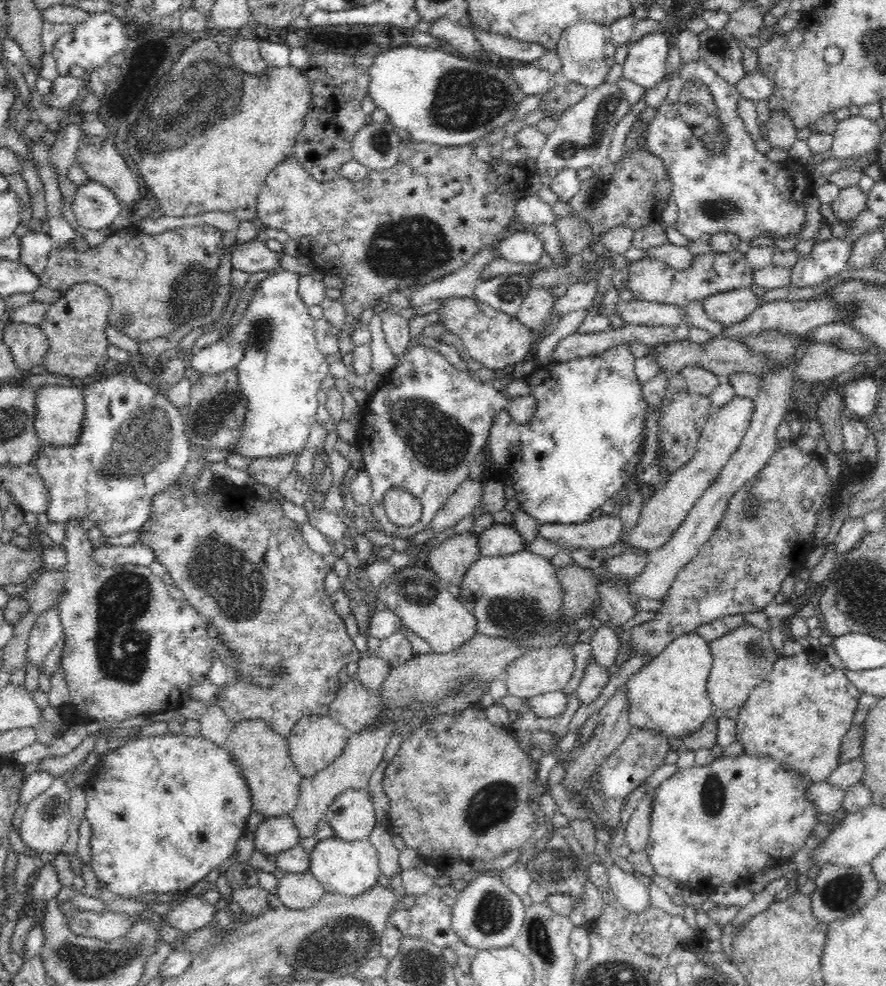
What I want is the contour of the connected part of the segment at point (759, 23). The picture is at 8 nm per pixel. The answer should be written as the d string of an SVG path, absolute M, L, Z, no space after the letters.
M749 2L747 4L742 5L742 8L738 8L735 12L730 13L730 22L724 30L730 33L730 35L734 35L736 39L742 39L746 36L759 36L760 30L765 27L764 25L764 13L770 11L764 11L761 6L756 6L753 2Z

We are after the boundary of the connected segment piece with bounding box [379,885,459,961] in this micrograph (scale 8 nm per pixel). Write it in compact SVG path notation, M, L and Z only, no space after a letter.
M434 885L429 892L417 896L416 903L408 909L398 909L389 917L384 932L380 939L379 956L384 956L386 960L392 960L398 954L397 939L399 936L413 936L414 938L424 938L429 940L444 950L444 948L453 947L459 941L459 936L451 926L451 917L454 904L458 901L459 892L451 885Z

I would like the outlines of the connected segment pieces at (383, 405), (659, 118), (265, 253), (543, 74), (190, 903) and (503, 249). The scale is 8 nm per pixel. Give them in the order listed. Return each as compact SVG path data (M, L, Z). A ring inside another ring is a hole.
M418 344L410 346L405 351L398 365L387 375L376 391L369 397L363 408L359 433L366 448L361 449L364 468L371 478L372 498L368 505L376 519L375 530L394 538L410 538L417 532L422 532L431 523L432 517L456 492L460 483L468 478L468 468L474 458L483 451L490 436L494 416L506 410L516 424L527 424L536 413L536 399L533 396L521 396L508 399L502 393L496 392L492 385L481 384L481 380L464 380L468 373L459 372L438 351ZM390 488L401 488L420 499L422 503L421 519L411 527L399 528L386 515L384 506L385 495Z
M699 58L685 64L679 75L670 80L667 96L657 108L654 120L648 124L645 144L668 169L671 195L678 209L677 229L688 240L701 242L724 231L734 232L740 240L750 241L758 237L794 236L806 218L806 196L814 191L813 177L806 166L798 162L771 162L756 149L736 111L740 98L735 85ZM694 80L709 87L719 110L721 128L725 132L719 149L703 146L679 116L679 94L686 83Z
M257 238L245 243L236 243L229 250L234 270L248 274L261 270L270 272L278 270L281 253L268 249L264 243Z
M531 64L527 67L514 68L511 77L526 95L544 94L564 80L560 72L550 74L548 71L538 69Z
M192 896L192 898L184 900L182 904L170 908L168 914L162 916L164 921L162 924L186 932L196 929L202 930L212 924L220 906L220 904L210 905L202 898Z
M516 231L498 244L499 258L518 264L536 264L544 254L540 237L534 231Z

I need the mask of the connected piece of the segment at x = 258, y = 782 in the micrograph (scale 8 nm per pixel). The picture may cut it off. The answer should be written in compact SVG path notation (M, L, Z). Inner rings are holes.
M248 719L234 724L225 747L248 780L254 812L279 817L288 815L295 808L303 778L289 755L287 737L276 734L263 720Z

